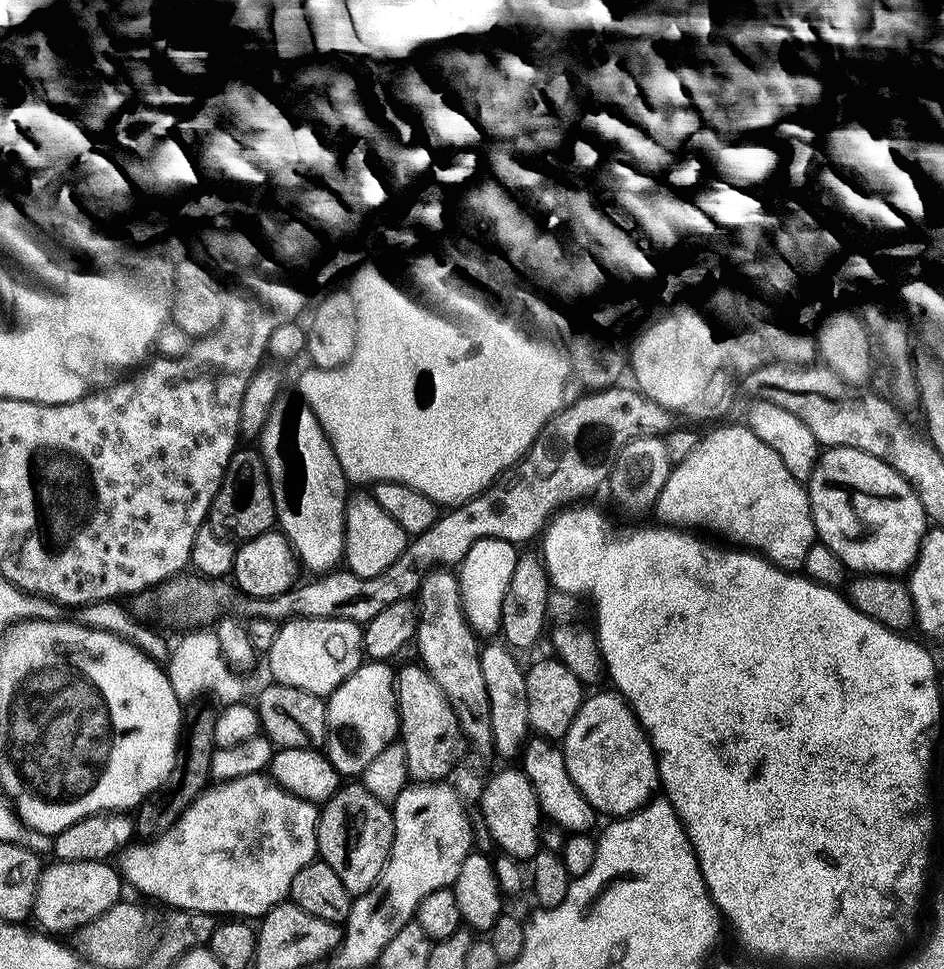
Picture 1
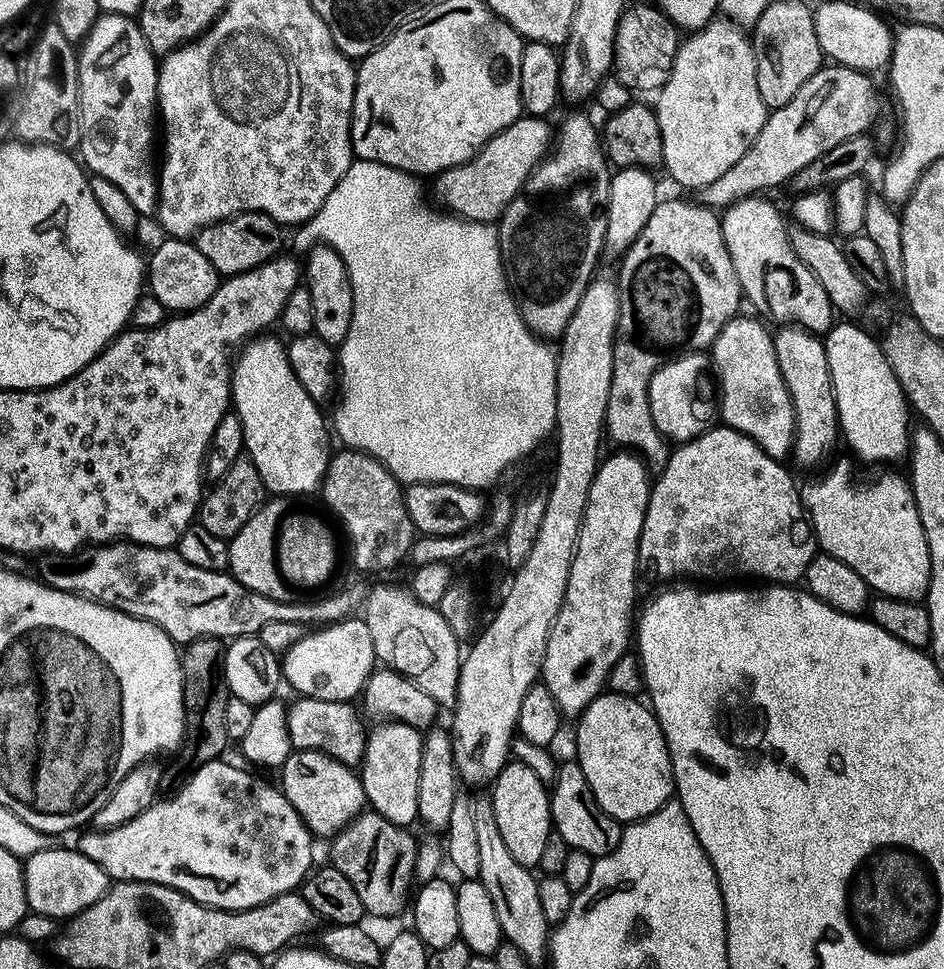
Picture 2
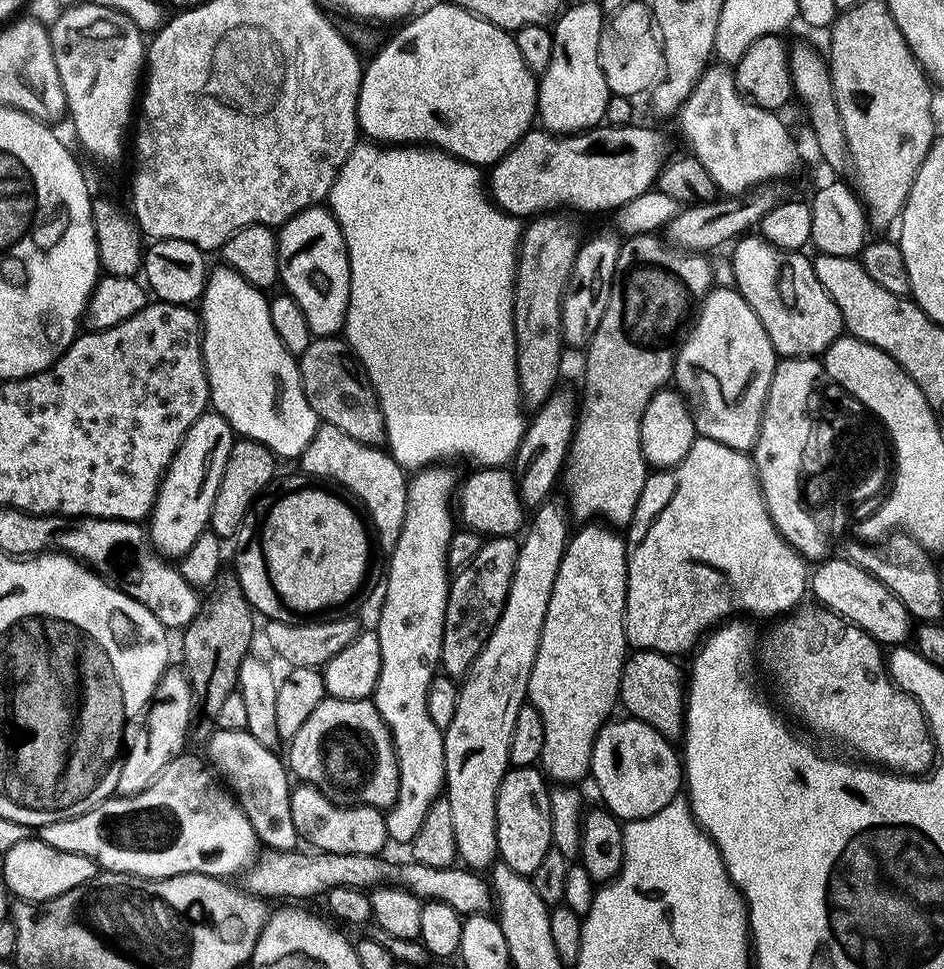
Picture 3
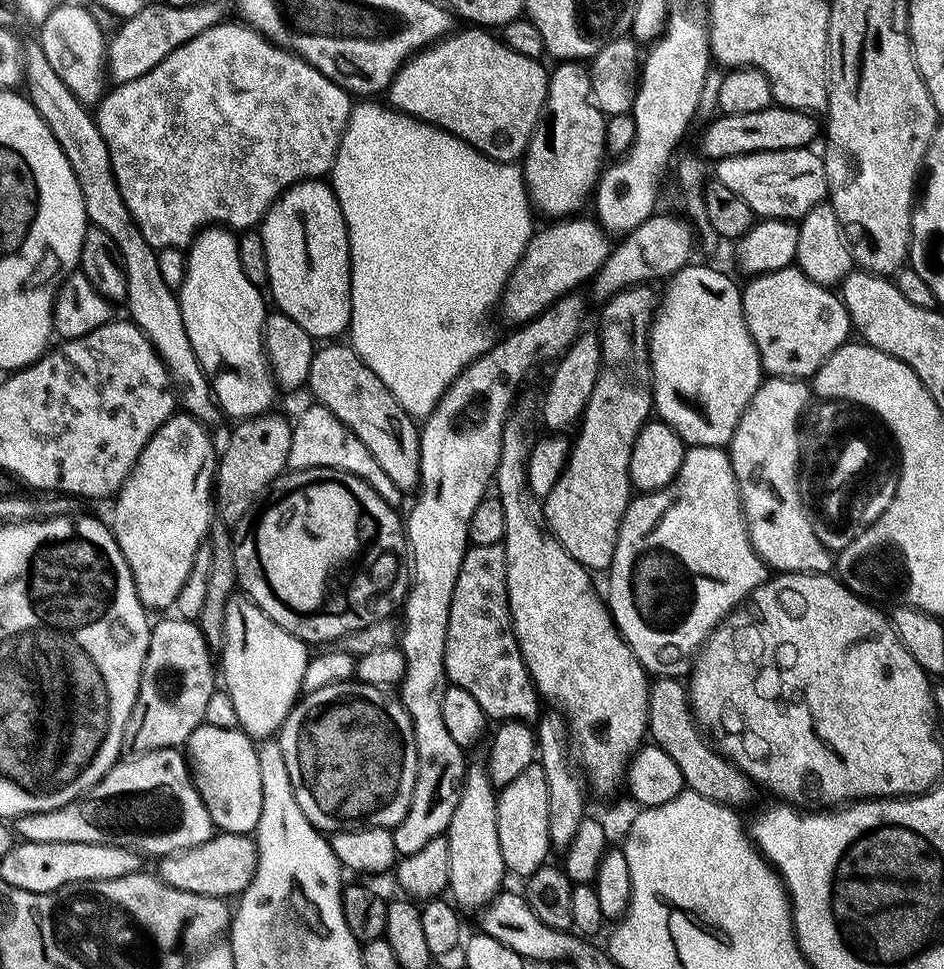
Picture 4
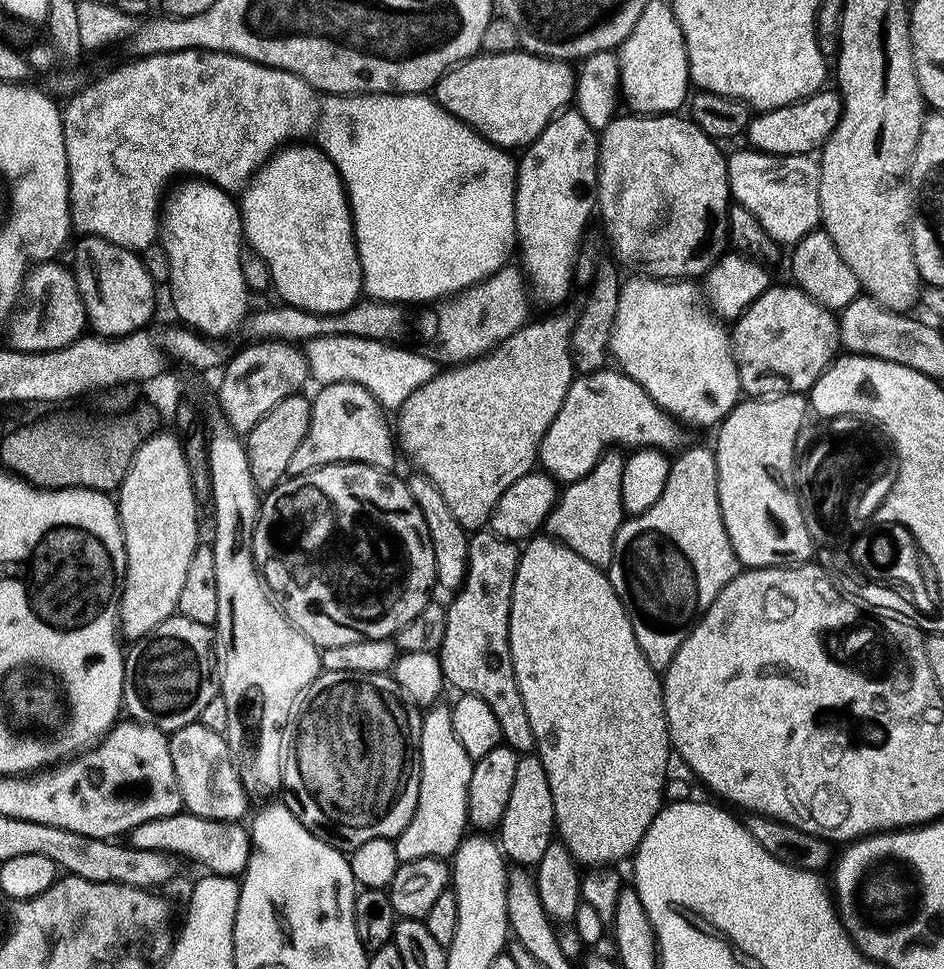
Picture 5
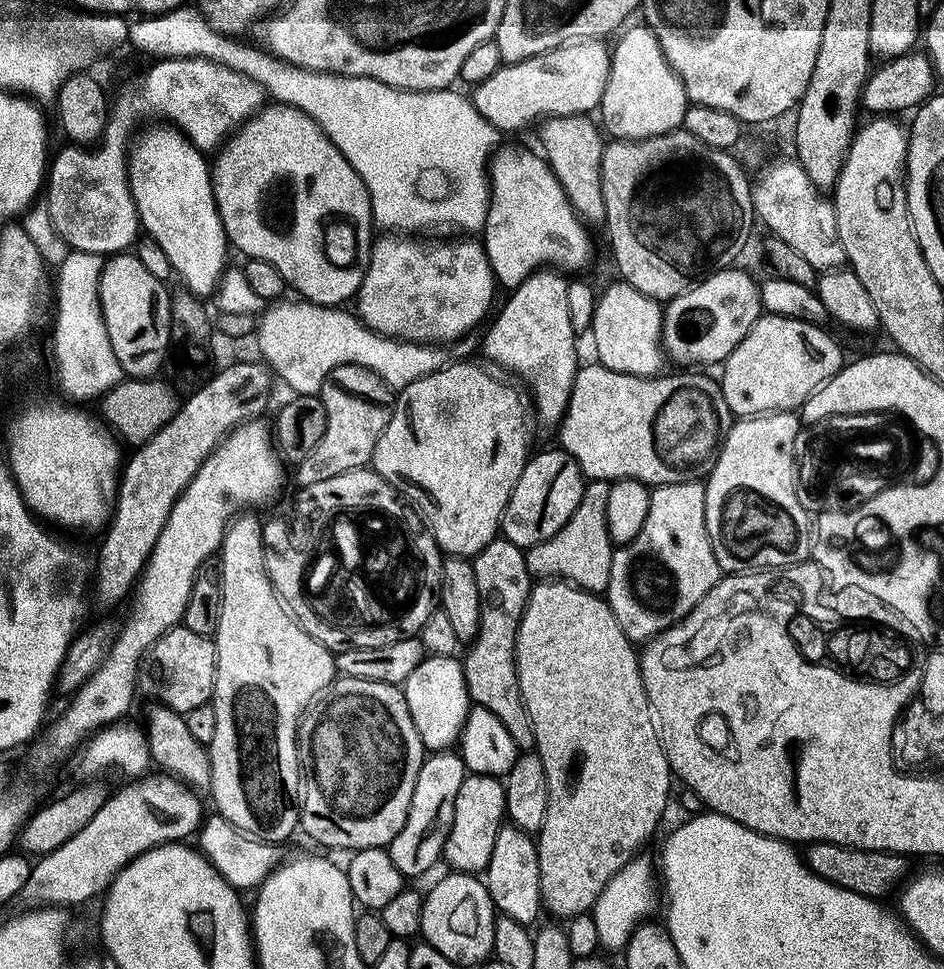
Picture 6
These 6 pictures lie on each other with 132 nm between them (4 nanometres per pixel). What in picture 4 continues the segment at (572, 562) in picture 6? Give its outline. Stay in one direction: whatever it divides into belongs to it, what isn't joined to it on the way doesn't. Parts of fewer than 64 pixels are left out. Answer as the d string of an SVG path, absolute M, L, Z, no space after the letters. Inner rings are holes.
M637 284L635 288L621 288L615 292L609 300L603 301L600 312L600 328L598 327L598 335L600 338L600 349L602 350L602 362L600 363L600 373L598 374L598 382L594 382L594 394L590 394L590 402L584 408L584 414L578 421L578 429L580 433L576 436L576 441L571 441L568 450L568 461L564 464L562 474L558 478L558 482L554 482L554 486L550 490L548 496L543 497L542 503L544 513L546 514L546 522L548 529L554 534L554 538L566 550L566 554L570 554L570 558L574 558L582 567L588 569L589 573L600 574L607 573L614 562L614 550L618 546L618 534L622 526L622 518L628 509L628 503L634 499L634 489L632 479L630 478L630 454L634 450L634 442L638 438L638 434L644 429L650 417L654 412L652 402L652 364L648 361L648 333L652 331L652 317L658 307L658 292L652 289L648 284Z

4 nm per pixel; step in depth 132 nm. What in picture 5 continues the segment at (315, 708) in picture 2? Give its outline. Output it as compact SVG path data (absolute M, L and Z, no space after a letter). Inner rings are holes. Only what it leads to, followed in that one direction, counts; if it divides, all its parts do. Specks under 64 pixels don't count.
M325 672L310 682L310 686L300 695L292 712L288 715L286 735L284 737L284 782L283 791L289 792L292 797L286 800L288 809L318 838L322 838L333 848L351 850L362 842L370 842L370 838L386 838L395 841L396 837L406 830L410 818L414 818L414 810L418 806L418 786L420 785L420 737L417 725L412 724L408 712L388 692L383 692L375 684L371 675L362 672Z

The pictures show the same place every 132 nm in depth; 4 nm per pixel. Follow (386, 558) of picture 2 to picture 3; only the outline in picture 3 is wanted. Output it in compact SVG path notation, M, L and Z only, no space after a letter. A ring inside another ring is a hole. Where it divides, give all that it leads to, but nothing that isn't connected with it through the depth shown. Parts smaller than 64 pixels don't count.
M321 423L310 438L310 444L306 446L304 453L298 457L299 464L299 471L303 475L320 482L341 484L336 486L343 489L349 497L357 496L364 503L362 512L370 525L375 547L377 544L384 554L391 554L398 542L398 534L402 532L402 522L406 516L409 481L405 469L400 467L400 463L392 455L383 447L363 444L338 427Z

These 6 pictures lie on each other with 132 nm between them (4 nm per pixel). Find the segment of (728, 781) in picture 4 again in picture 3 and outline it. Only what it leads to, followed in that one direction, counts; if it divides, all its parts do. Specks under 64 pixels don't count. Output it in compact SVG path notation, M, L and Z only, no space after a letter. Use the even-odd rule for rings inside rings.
M636 650L624 661L624 669L620 675L620 698L618 701L621 709L625 708L627 715L633 720L641 720L650 725L658 734L662 734L673 742L679 741L684 735L684 701L686 699L686 680L680 676L677 661L662 652L649 652Z

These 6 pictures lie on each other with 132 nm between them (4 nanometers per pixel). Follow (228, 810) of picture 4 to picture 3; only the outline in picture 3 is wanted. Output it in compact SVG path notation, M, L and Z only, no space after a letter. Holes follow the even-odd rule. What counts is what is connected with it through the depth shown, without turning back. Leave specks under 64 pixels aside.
M217 730L206 745L206 756L211 767L239 800L240 808L246 818L250 818L261 845L268 850L290 852L298 844L294 818L290 818L290 772L285 761L281 757L279 760L276 754L273 749L262 746L262 742L258 742L258 738L251 736L247 730Z

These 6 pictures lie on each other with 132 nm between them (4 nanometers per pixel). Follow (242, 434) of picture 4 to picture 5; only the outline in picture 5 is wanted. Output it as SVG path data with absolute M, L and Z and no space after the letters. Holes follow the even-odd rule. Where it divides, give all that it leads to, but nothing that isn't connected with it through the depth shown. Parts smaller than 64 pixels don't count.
M307 395L287 396L282 398L282 402L278 402L278 406L274 406L274 410L262 414L262 418L258 418L258 426L254 426L246 433L246 439L243 441L246 458L249 459L253 482L261 493L269 492L288 476L290 458L298 451L302 438L306 438L311 413L312 401Z

